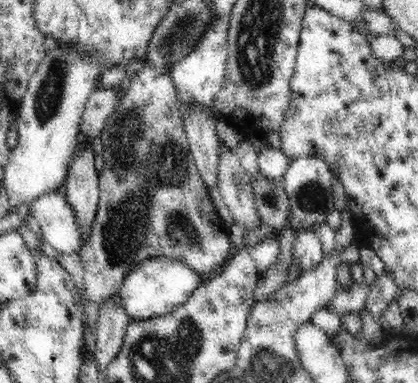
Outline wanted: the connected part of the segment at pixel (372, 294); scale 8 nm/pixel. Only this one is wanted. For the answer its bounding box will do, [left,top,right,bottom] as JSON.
[365,268,398,321]

